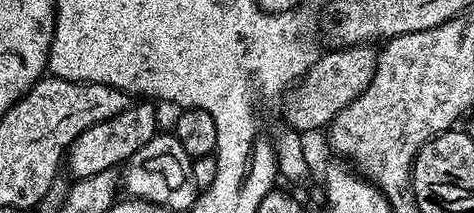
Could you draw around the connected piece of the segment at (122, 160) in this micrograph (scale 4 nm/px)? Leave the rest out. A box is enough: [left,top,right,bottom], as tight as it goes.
[64,103,159,178]

